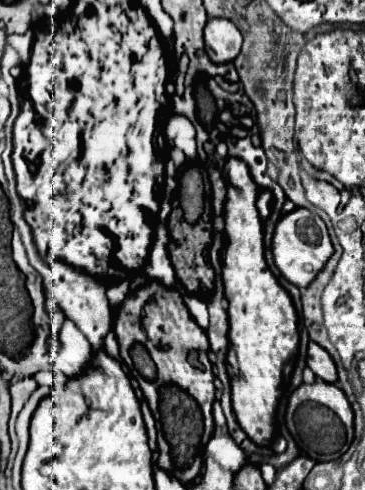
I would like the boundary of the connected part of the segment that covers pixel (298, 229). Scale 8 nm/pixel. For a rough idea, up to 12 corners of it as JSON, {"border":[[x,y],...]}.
{"border":[[305,208],[273,234],[275,266],[305,288],[333,254],[327,226]]}

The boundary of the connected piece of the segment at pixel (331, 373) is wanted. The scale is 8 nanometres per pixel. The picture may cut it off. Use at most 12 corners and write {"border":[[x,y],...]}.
{"border":[[315,342],[307,346],[307,366],[317,378],[335,382],[335,362]]}

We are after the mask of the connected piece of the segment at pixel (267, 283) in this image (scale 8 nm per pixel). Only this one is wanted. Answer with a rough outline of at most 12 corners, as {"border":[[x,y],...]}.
{"border":[[227,158],[221,254],[239,426],[273,440],[297,312],[263,256],[259,186]]}

